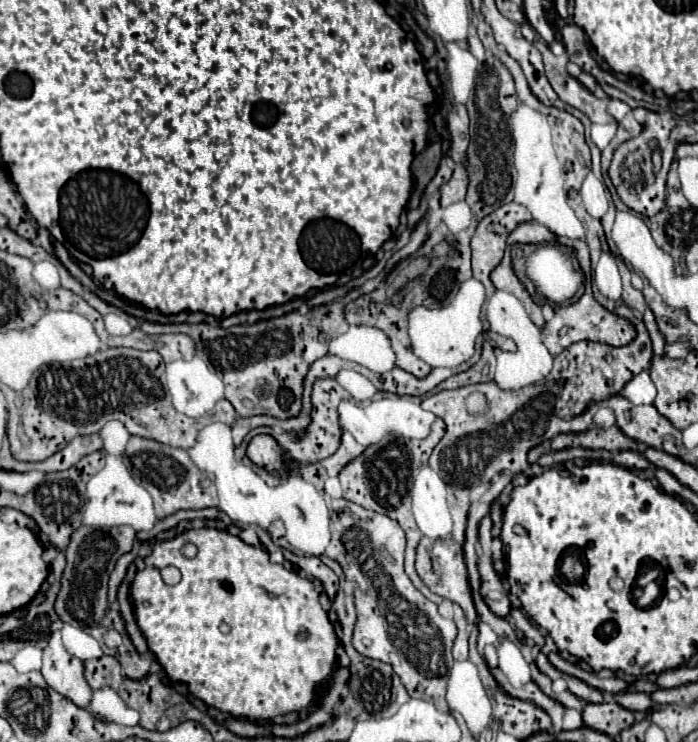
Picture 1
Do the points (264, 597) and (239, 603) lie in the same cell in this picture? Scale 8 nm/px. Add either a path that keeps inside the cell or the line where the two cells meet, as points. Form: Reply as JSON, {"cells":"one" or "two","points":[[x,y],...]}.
{"cells":"one","points":[[252,600]]}

